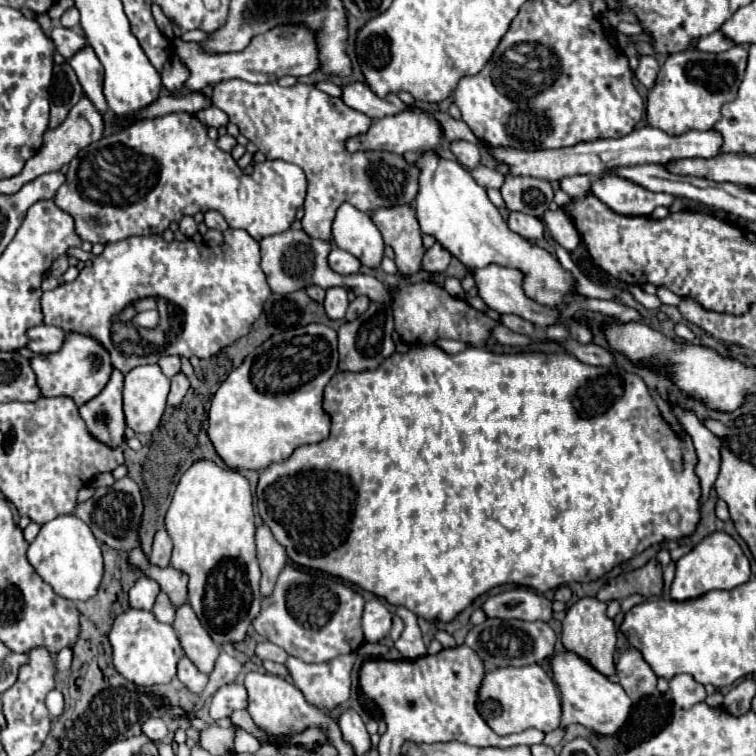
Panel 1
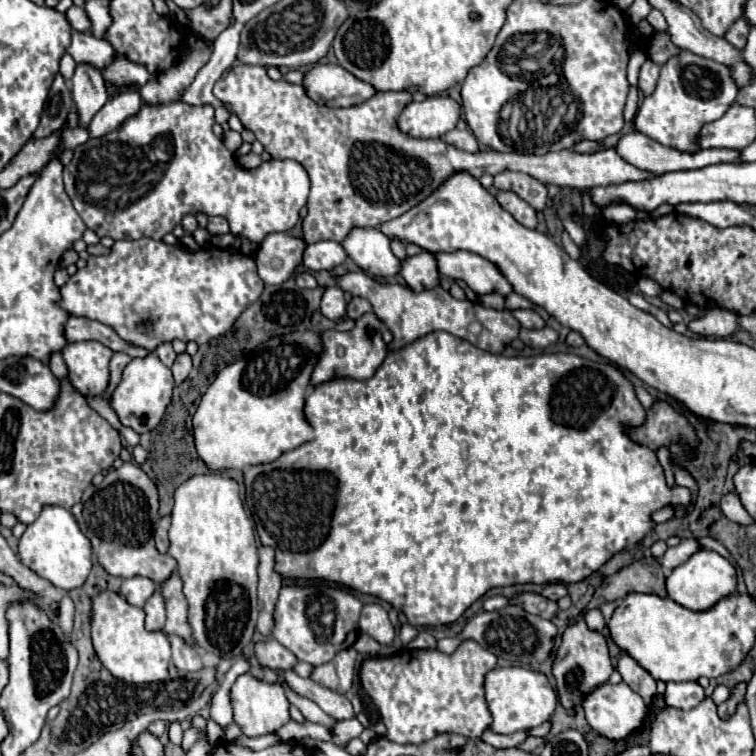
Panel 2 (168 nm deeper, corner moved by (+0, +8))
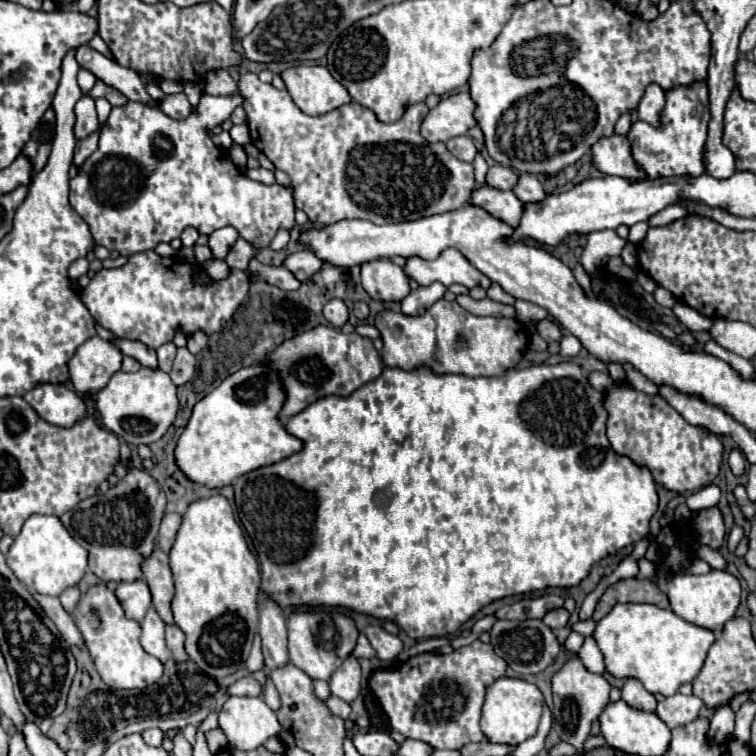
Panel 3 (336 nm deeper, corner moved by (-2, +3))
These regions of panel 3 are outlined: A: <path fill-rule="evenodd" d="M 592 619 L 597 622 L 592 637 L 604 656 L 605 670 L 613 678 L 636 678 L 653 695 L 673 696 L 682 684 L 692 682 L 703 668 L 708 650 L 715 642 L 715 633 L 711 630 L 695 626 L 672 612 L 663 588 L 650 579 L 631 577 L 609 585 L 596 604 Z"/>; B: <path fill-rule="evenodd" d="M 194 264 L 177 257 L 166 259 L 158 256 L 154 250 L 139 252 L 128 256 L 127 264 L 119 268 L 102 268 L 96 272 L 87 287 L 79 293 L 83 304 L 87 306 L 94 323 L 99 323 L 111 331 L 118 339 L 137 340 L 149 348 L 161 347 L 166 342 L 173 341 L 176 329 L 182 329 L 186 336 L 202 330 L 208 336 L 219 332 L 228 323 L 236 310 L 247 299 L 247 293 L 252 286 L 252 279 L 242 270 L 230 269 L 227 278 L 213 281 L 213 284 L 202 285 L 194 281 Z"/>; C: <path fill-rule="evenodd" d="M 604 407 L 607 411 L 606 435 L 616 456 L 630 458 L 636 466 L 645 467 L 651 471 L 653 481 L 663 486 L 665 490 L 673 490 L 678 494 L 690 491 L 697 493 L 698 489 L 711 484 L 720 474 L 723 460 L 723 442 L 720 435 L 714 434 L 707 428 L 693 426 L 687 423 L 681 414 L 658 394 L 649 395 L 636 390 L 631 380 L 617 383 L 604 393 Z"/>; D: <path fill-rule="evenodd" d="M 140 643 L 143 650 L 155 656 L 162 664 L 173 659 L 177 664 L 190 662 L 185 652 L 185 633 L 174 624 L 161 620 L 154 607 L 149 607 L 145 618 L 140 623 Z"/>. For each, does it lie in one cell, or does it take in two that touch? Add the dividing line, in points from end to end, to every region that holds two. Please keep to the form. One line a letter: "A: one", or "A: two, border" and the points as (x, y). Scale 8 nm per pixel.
A: two, border (669, 609), (652, 603), (618, 602), (597, 622)
B: one
C: one
D: two, border (165, 623), (165, 644), (172, 658)

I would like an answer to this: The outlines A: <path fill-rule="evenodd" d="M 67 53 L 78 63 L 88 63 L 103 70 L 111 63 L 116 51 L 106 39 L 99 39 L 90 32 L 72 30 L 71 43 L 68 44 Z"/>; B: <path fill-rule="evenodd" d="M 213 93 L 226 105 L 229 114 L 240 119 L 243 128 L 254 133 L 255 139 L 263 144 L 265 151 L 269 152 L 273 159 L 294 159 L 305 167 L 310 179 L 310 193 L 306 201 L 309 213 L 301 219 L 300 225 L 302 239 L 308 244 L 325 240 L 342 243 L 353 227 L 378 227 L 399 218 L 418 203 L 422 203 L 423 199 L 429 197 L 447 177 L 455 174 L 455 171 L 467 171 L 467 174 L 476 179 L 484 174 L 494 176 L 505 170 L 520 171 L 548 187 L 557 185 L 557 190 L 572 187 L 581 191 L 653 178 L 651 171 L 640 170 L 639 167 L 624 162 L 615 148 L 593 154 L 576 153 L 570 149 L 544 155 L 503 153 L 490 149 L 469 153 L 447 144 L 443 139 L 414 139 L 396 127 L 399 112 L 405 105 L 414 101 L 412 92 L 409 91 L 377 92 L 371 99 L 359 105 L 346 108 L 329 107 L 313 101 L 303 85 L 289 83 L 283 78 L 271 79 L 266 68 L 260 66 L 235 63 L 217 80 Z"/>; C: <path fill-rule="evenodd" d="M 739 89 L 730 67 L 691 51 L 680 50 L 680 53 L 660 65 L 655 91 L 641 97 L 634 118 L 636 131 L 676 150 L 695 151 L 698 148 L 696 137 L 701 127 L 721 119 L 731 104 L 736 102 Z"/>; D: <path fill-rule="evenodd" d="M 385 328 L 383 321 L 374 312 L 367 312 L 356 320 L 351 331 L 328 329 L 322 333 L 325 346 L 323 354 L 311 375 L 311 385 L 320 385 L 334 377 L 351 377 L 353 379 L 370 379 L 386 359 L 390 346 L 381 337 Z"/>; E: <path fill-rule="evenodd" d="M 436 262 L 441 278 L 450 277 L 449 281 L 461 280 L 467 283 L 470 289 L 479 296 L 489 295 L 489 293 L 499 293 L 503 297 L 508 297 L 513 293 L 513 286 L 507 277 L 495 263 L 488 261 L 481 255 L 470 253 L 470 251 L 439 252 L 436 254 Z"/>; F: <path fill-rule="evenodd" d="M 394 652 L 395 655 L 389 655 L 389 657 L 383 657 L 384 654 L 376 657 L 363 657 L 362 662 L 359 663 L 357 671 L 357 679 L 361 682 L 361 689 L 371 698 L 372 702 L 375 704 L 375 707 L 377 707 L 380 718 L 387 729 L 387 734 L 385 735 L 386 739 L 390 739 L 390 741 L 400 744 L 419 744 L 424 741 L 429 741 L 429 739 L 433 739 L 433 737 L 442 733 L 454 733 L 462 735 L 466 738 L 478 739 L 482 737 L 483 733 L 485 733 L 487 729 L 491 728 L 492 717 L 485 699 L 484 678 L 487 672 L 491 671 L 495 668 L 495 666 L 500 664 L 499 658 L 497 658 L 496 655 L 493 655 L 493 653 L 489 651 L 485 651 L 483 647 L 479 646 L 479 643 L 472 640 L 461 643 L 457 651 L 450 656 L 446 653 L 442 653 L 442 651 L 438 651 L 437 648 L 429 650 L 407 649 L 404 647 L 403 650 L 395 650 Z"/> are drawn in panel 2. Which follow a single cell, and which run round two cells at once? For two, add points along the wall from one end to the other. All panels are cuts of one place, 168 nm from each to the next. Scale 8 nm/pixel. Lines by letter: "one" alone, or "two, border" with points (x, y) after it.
A: one
B: one
C: one
D: one
E: one
F: one

